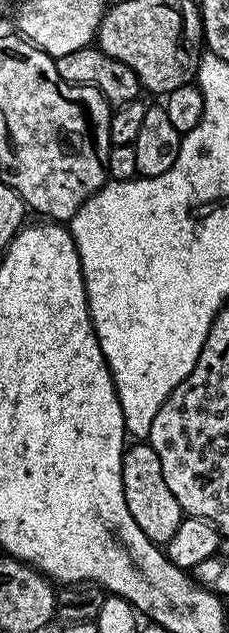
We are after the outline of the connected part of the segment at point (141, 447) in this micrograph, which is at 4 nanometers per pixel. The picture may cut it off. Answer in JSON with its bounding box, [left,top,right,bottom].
[122,442,182,545]

